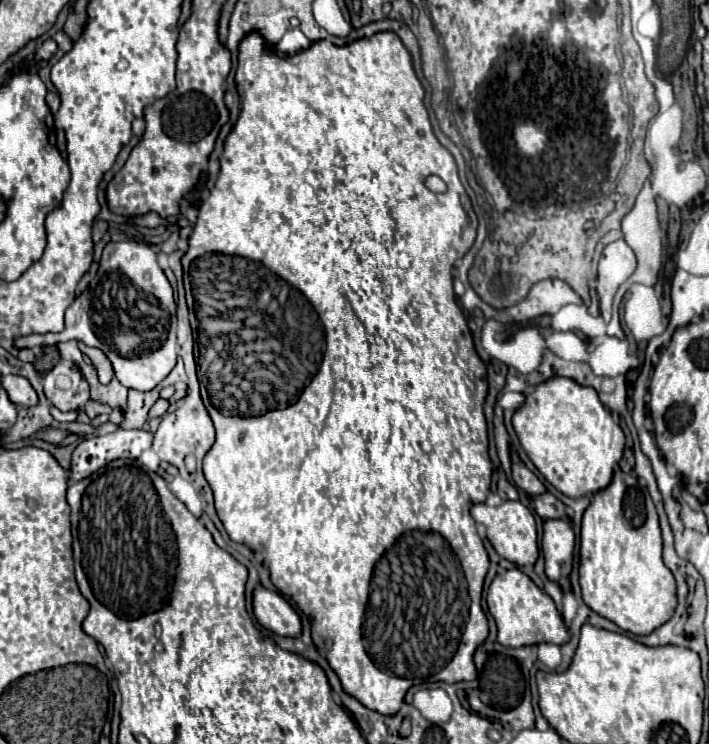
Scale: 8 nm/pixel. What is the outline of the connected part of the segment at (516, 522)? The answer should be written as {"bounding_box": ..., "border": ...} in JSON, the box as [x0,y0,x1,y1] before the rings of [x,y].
{"bounding_box":[471,502,539,566],"border":[[[503,502],[497,508],[491,508],[487,504],[473,504],[471,508],[471,516],[475,522],[483,524],[487,530],[487,540],[491,542],[491,546],[495,548],[495,552],[517,564],[517,566],[529,566],[535,564],[539,558],[539,548],[537,548],[537,528],[535,528],[535,518],[533,514],[521,504],[521,502]]]}

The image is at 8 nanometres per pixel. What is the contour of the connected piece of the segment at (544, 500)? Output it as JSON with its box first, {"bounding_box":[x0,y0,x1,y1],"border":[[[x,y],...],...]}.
{"bounding_box":[533,492,565,520],"border":[[[545,492],[541,496],[535,496],[533,504],[535,504],[535,512],[543,520],[561,520],[561,518],[565,518],[565,504],[549,492]]]}

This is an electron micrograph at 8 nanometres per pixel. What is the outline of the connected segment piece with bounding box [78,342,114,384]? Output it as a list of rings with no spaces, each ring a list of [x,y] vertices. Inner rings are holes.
[[[78,342],[78,347],[82,353],[90,358],[92,364],[96,367],[99,381],[102,384],[108,384],[114,378],[114,372],[105,354],[98,348],[86,346],[83,342]]]

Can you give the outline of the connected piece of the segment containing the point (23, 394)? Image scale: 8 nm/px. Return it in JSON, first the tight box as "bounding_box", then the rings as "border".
{"bounding_box":[1,376,39,406],"border":[[[3,376],[1,378],[9,398],[15,402],[15,404],[21,404],[21,406],[35,406],[39,402],[37,398],[37,392],[33,390],[31,382],[23,376]]]}

